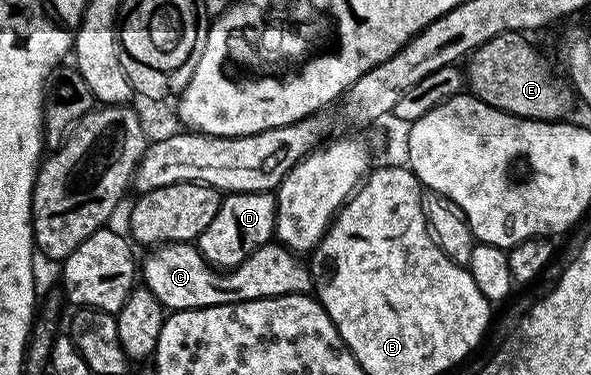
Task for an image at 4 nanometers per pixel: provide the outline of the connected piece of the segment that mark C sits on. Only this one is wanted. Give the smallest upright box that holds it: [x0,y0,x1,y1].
[142,241,313,312]

